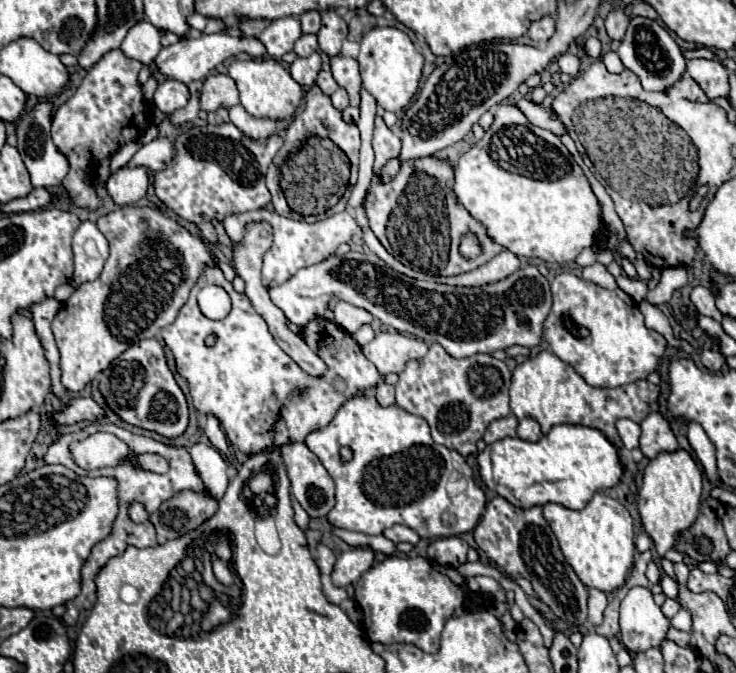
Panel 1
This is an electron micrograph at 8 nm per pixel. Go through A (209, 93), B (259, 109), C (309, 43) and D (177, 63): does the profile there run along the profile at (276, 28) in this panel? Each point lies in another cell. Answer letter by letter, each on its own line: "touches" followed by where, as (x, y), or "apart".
A: apart
B: touches (274, 58)
C: touches (295, 40)
D: touches (263, 45)

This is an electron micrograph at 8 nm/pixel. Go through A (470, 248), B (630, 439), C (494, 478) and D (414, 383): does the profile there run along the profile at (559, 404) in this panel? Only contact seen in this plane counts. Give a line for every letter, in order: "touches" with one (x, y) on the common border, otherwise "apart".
A: apart
B: touches (618, 431)
C: touches (587, 427)
D: touches (508, 393)

